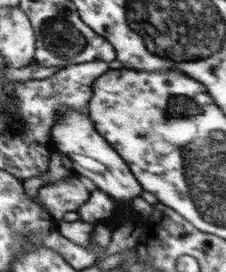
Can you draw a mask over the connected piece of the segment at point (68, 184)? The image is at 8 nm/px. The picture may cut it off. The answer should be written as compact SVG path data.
M74 173L62 180L47 182L40 187L36 198L54 219L61 223L67 211L77 211L90 198L92 187L86 187Z

